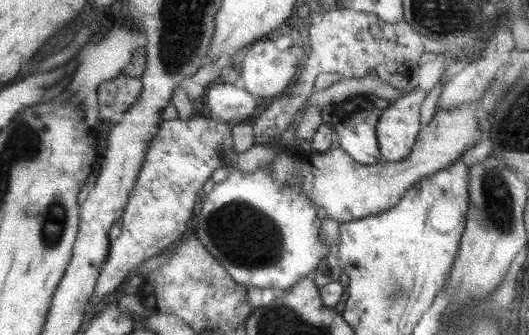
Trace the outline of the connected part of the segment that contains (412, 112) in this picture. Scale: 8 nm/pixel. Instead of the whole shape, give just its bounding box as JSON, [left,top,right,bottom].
[377,87,427,161]

